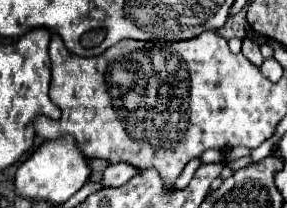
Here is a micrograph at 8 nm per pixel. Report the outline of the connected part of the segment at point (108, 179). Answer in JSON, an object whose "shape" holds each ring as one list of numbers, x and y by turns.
{"shape":[[117,163,117,165,109,165,105,171,103,171,103,177,101,177,101,183,103,187,121,187,125,181,129,181,135,173,135,169,127,163]]}

